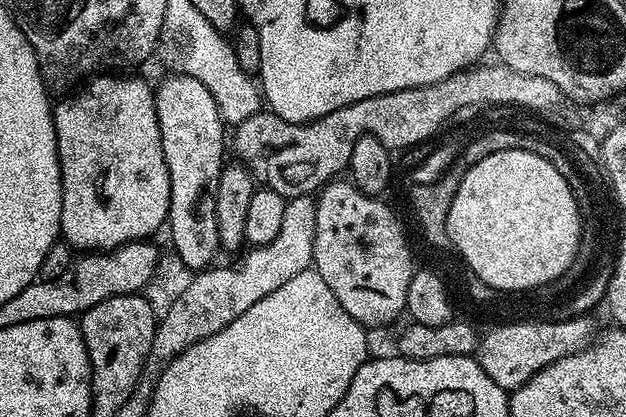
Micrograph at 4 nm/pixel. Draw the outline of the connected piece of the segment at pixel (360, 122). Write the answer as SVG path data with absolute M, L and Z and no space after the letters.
M499 62L484 67L473 66L430 86L362 98L362 102L342 106L309 124L286 122L270 110L261 110L246 122L235 125L233 132L236 133L233 136L231 133L230 148L236 151L235 159L252 173L257 185L274 190L285 198L312 196L348 168L358 138L373 136L389 150L412 148L430 139L463 108L472 108L475 104L488 106L491 100L516 100L516 110L524 109L527 104L535 110L539 105L553 104L561 94L558 86L547 78L522 74Z

